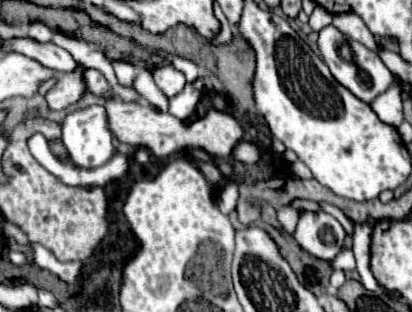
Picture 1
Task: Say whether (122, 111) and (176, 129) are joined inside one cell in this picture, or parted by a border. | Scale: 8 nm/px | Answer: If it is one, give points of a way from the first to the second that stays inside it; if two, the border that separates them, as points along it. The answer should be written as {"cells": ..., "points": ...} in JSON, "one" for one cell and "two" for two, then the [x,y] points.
{"cells":"one","points":[[121,113]]}

